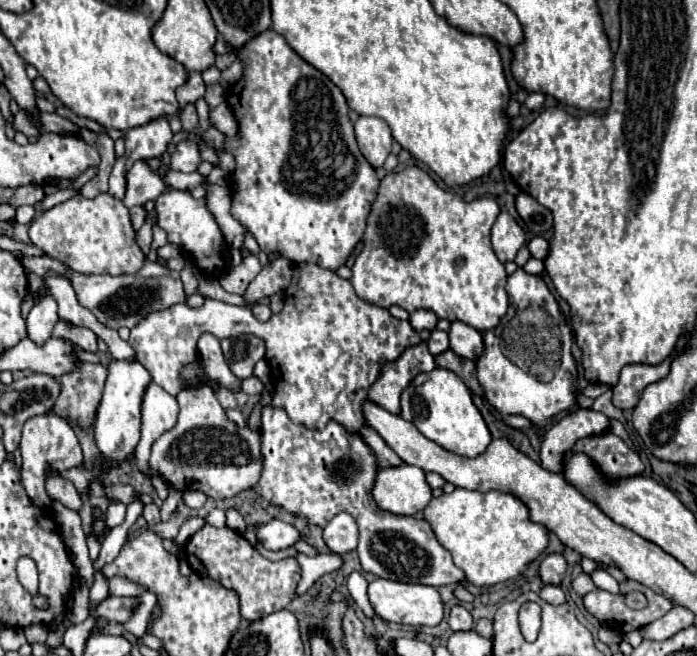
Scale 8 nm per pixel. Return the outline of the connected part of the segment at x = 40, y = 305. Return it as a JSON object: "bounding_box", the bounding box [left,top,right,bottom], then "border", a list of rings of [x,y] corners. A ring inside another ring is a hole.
{"bounding_box":[26,295,58,343],"border":[[[42,295],[40,299],[36,299],[28,319],[26,319],[26,327],[28,327],[28,337],[34,343],[44,343],[46,339],[50,339],[50,333],[54,329],[54,325],[58,323],[58,305],[54,301],[52,295]]]}

